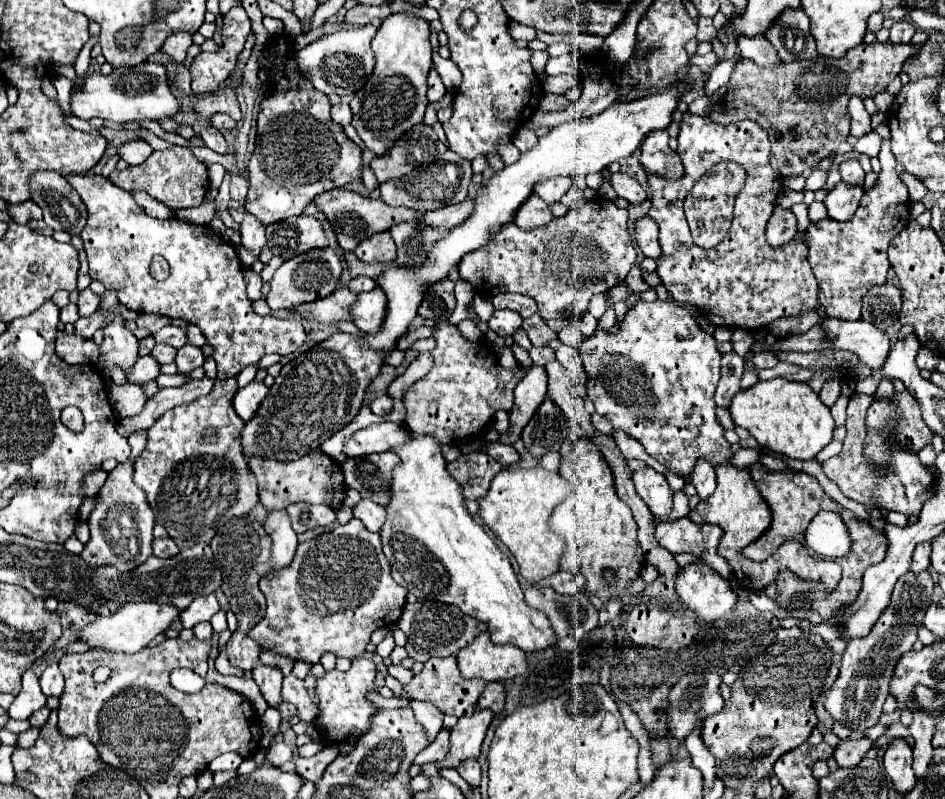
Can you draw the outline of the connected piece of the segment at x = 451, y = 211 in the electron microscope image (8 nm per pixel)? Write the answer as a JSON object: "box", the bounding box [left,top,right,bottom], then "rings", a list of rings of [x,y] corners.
{"box":[423,199,473,229],"rings":[[[465,199],[459,205],[449,205],[443,209],[423,213],[423,223],[433,229],[451,229],[451,227],[463,223],[469,217],[471,209],[473,209],[473,201]]]}

